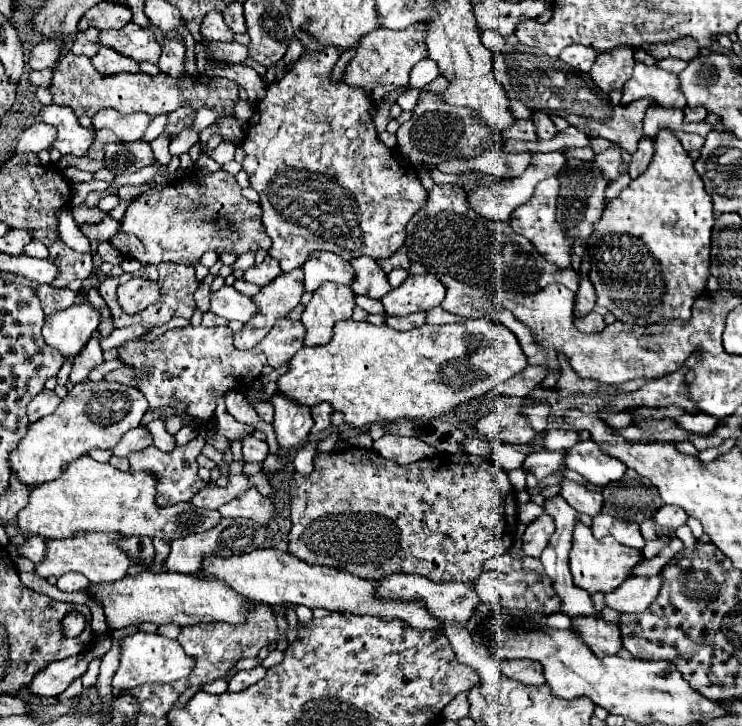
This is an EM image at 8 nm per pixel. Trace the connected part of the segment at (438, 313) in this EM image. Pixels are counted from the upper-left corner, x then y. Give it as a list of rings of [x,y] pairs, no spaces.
[[[440,306],[428,312],[426,322],[428,324],[450,324],[450,322],[466,322],[468,318],[456,318],[454,314],[446,314],[446,310],[442,310]]]

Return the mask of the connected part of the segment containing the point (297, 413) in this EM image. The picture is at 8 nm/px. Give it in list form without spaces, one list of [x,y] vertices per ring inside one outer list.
[[[276,392],[272,396],[274,404],[274,430],[276,430],[276,440],[282,448],[302,448],[308,442],[308,434],[312,428],[312,416],[310,408],[300,406],[296,402],[290,402],[286,396]]]

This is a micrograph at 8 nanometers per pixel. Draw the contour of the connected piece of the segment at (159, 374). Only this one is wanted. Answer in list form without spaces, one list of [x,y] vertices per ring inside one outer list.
[[[282,316],[274,324],[274,330],[270,330],[270,334],[266,334],[266,338],[254,346],[254,350],[238,350],[234,348],[234,334],[228,326],[184,326],[164,332],[156,342],[140,342],[138,338],[130,340],[120,348],[120,358],[140,370],[136,378],[138,390],[146,396],[150,408],[174,406],[176,402],[184,400],[192,418],[206,420],[216,412],[216,400],[212,394],[208,394],[208,390],[222,396],[228,390],[250,388],[264,366],[284,366],[302,348],[304,334],[306,328],[300,324],[300,320]]]

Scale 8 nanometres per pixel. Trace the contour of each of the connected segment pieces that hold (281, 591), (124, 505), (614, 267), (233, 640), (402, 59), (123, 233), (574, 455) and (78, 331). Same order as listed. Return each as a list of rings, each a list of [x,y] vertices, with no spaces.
[[[262,548],[252,550],[248,554],[232,556],[232,558],[218,558],[210,556],[206,558],[200,574],[216,580],[224,580],[230,588],[244,594],[250,600],[264,602],[264,604],[304,604],[310,608],[328,608],[328,610],[346,610],[352,614],[372,614],[380,616],[382,620],[394,620],[400,618],[406,624],[414,626],[416,630],[442,630],[442,624],[432,618],[422,602],[394,602],[394,600],[380,600],[374,596],[374,580],[356,578],[352,574],[338,572],[336,568],[326,566],[312,566],[290,552],[274,550],[274,548]]]
[[[82,456],[68,464],[66,472],[52,482],[44,482],[30,492],[30,500],[26,508],[18,512],[18,528],[24,532],[34,532],[44,538],[72,538],[76,534],[90,534],[90,532],[104,532],[116,534],[122,532],[126,536],[158,536],[164,540],[184,538],[186,534],[202,532],[214,528],[222,520],[218,510],[196,508],[192,502],[178,502],[174,506],[158,506],[156,504],[156,482],[152,474],[146,472],[122,472],[110,464],[100,464],[90,456]]]
[[[660,130],[654,144],[656,154],[646,172],[606,204],[602,220],[594,226],[594,234],[588,240],[592,264],[590,282],[596,288],[596,304],[606,306],[616,320],[636,326],[652,326],[662,320],[690,320],[692,306],[706,292],[706,282],[710,278],[710,236],[714,226],[712,198],[694,170],[694,160],[670,130]]]
[[[258,604],[252,614],[248,616],[248,624],[226,624],[226,622],[212,622],[202,626],[184,626],[178,642],[186,650],[186,654],[196,656],[196,666],[188,676],[188,684],[206,684],[214,682],[216,678],[224,676],[238,660],[242,658],[256,658],[258,652],[270,644],[280,640],[280,628],[276,626],[276,618],[268,606]]]
[[[418,22],[412,24],[406,30],[386,30],[378,28],[370,34],[362,36],[362,42],[358,46],[356,56],[348,62],[344,78],[350,86],[360,86],[368,92],[368,96],[378,102],[384,94],[388,94],[394,88],[406,88],[410,68],[426,58],[426,24]]]
[[[224,170],[200,176],[200,180],[178,178],[176,184],[168,184],[160,192],[140,194],[126,208],[120,230],[110,242],[124,258],[134,258],[142,262],[142,266],[160,262],[196,266],[206,250],[218,254],[230,252],[236,256],[270,250],[270,238],[262,226],[260,204],[248,202],[236,178]]]
[[[594,440],[578,442],[566,450],[566,468],[576,470],[588,482],[596,486],[606,486],[608,482],[620,480],[626,472],[626,466],[610,454],[606,454]]]
[[[74,304],[68,310],[46,316],[42,338],[48,346],[58,350],[66,360],[82,352],[92,332],[100,324],[100,312],[90,304]]]

